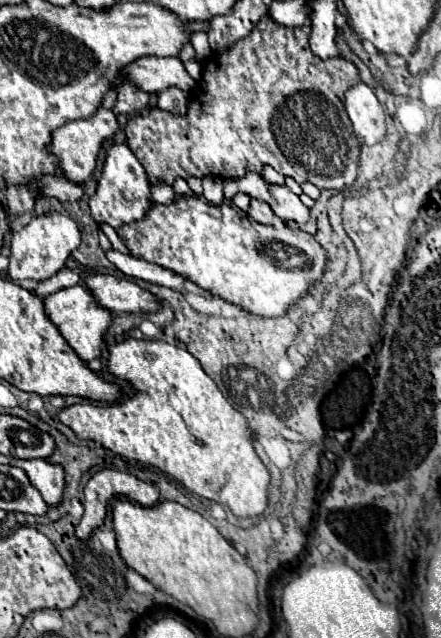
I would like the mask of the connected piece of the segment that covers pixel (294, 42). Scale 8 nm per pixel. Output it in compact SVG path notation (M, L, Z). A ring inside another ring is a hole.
M270 16L262 18L262 22L258 22L258 26L252 30L252 34L248 34L246 38L238 40L230 50L226 50L224 54L218 54L210 60L206 60L204 64L204 70L202 70L202 80L204 80L204 86L200 88L200 94L190 102L190 108L188 108L188 114L186 116L176 116L176 114L170 114L166 110L160 110L158 106L154 108L148 108L146 112L138 114L136 118L128 120L126 124L126 136L128 136L128 146L130 150L136 154L136 158L142 162L142 166L146 168L146 174L150 178L152 184L156 184L158 180L164 180L166 184L174 184L176 178L190 178L190 176L216 176L216 178L242 178L244 174L248 172L256 172L260 174L262 172L262 166L264 164L270 164L276 172L280 172L282 176L290 176L294 178L298 184L302 182L312 182L314 186L318 186L320 190L328 188L328 190L346 190L354 184L356 180L356 170L358 170L358 160L360 160L360 144L354 136L354 128L352 128L352 122L346 114L346 108L344 108L344 90L348 90L350 86L358 84L360 78L358 78L358 68L350 62L350 60L344 60L344 58L332 58L332 60L320 60L318 56L312 54L310 50L310 44L308 44L308 36L310 36L310 26L296 26L296 28L286 28L286 26L280 26L276 24ZM274 134L290 134L290 152L288 152L288 158L284 156L284 152L280 150L278 142L276 142L276 136Z

